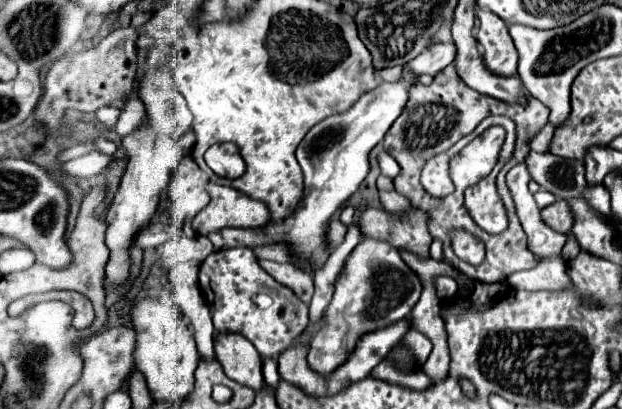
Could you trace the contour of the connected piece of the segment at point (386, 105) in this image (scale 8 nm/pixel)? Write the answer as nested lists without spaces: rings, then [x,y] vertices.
[[[382,82],[378,88],[366,92],[348,112],[334,114],[322,122],[318,122],[298,144],[296,160],[304,172],[304,196],[298,208],[286,216],[286,220],[270,220],[262,228],[224,228],[208,236],[214,244],[214,250],[238,248],[238,246],[270,246],[284,242],[292,246],[294,258],[308,262],[312,272],[320,270],[330,256],[332,246],[328,242],[328,226],[338,208],[346,204],[346,200],[358,190],[360,182],[370,172],[370,150],[384,138],[392,122],[400,116],[402,108],[408,100],[408,84]]]

